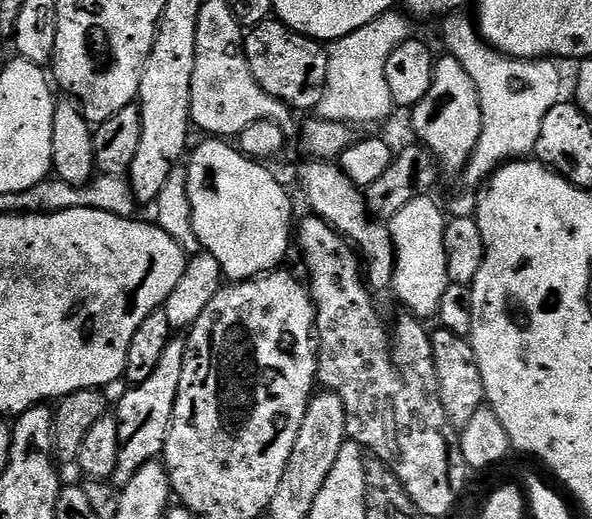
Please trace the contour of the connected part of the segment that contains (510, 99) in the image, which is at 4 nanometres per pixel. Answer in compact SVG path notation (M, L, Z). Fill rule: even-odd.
M449 16L443 19L444 38L448 41L447 53L456 58L470 72L470 80L480 93L480 103L482 104L482 136L480 146L486 148L492 154L496 154L497 163L503 164L513 160L524 160L535 151L538 144L538 132L542 132L542 120L546 120L546 112L554 108L556 103L561 101L560 94L560 70L555 61L537 60L535 58L512 58L509 54L504 54L501 50L496 50L489 46L483 38L477 23L471 17Z

